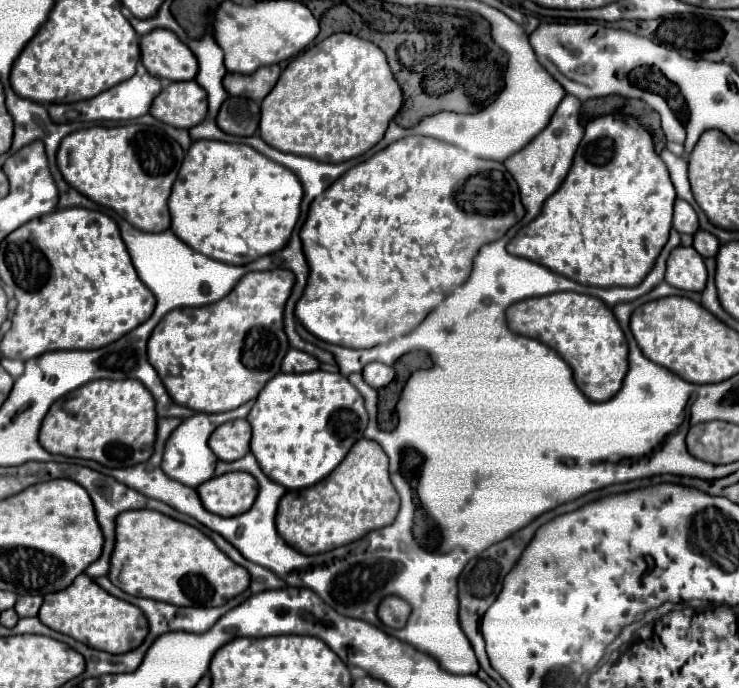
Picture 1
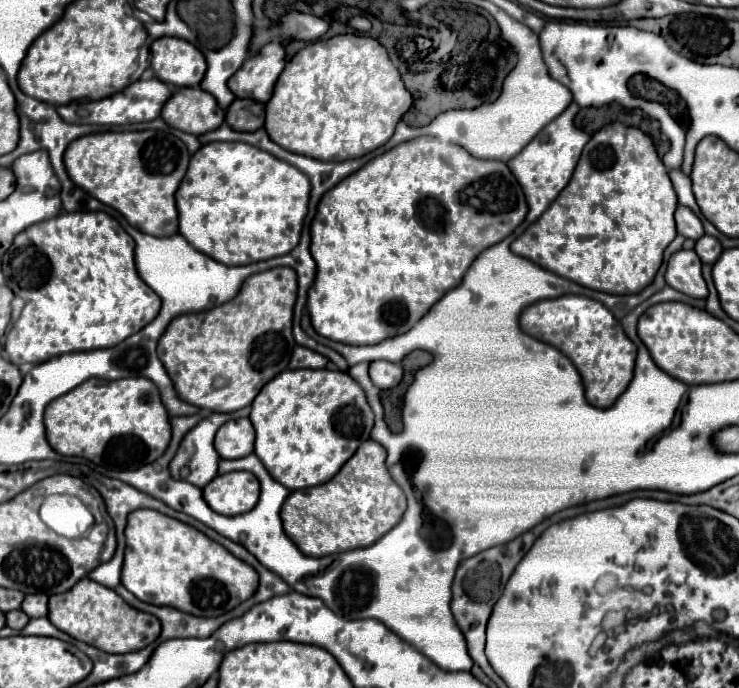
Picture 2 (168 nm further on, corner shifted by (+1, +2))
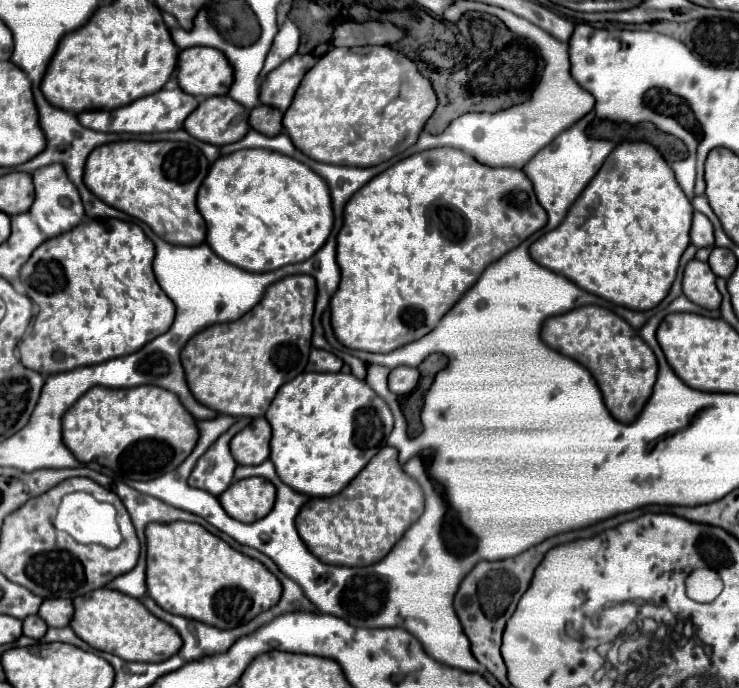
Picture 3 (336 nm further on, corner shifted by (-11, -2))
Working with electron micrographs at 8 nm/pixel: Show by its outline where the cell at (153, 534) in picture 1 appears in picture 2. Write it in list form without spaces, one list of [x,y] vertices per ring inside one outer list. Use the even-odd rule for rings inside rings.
[[[134,510],[124,530],[126,552],[120,582],[136,598],[172,606],[196,616],[220,616],[244,602],[258,584],[252,566],[238,560],[224,546],[176,518],[156,510]]]

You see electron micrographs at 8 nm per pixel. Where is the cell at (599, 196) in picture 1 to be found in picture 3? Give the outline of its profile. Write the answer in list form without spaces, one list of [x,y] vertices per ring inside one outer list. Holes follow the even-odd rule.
[[[624,142],[624,144],[620,144],[618,148],[614,148],[614,152],[606,158],[606,162],[602,164],[600,172],[594,176],[594,180],[584,188],[584,192],[578,196],[578,200],[576,200],[576,202],[572,204],[572,208],[568,210],[564,222],[562,222],[558,228],[550,230],[548,234],[540,236],[536,242],[532,242],[532,246],[530,246],[530,256],[532,256],[532,260],[536,260],[540,266],[544,266],[544,268],[548,268],[548,270],[552,270],[552,272],[556,272],[556,274],[568,278],[570,282],[574,282],[574,284],[580,286],[582,290],[586,290],[586,292],[590,292],[590,294],[596,294],[596,296],[600,296],[600,298],[604,298],[604,300],[608,300],[608,302],[612,302],[612,304],[616,304],[616,306],[624,306],[624,308],[630,308],[630,310],[650,310],[650,308],[654,308],[654,306],[658,306],[658,304],[666,298],[666,294],[668,294],[668,290],[670,290],[670,286],[672,286],[672,282],[674,282],[674,278],[676,278],[678,264],[680,264],[680,256],[684,254],[686,246],[690,244],[688,232],[690,232],[692,212],[694,212],[694,208],[692,208],[690,200],[686,198],[686,194],[684,194],[682,188],[678,186],[672,168],[664,162],[664,158],[658,154],[658,150],[656,150],[654,146],[650,146],[650,144],[646,144],[646,142]]]

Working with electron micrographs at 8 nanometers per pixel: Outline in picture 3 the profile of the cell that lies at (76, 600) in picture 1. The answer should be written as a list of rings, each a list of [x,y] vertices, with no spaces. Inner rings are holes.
[[[98,588],[88,596],[78,596],[74,604],[76,616],[70,628],[96,650],[116,654],[128,662],[164,662],[182,648],[182,638],[176,628],[150,614],[138,598],[118,590]]]

